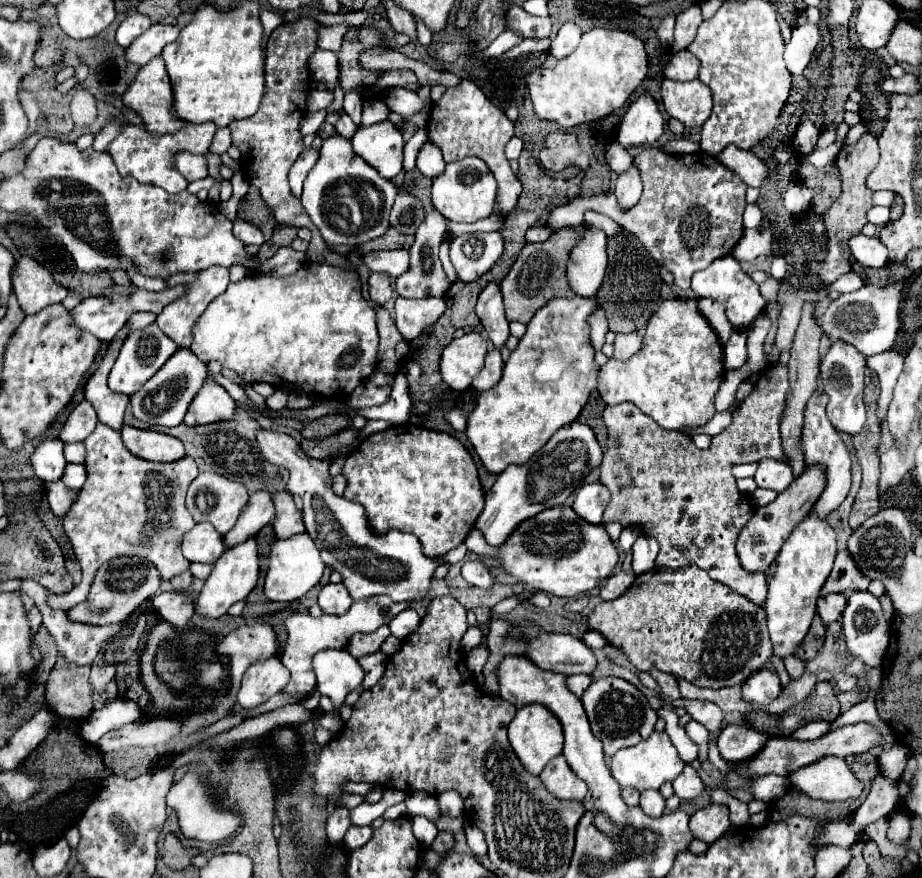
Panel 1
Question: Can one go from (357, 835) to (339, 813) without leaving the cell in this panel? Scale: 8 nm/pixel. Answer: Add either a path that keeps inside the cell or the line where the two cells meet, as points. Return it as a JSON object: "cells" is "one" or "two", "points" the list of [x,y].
{"cells":"two","points":[[342,845],[345,833],[348,831],[348,828],[350,828],[350,826],[352,825]]}

